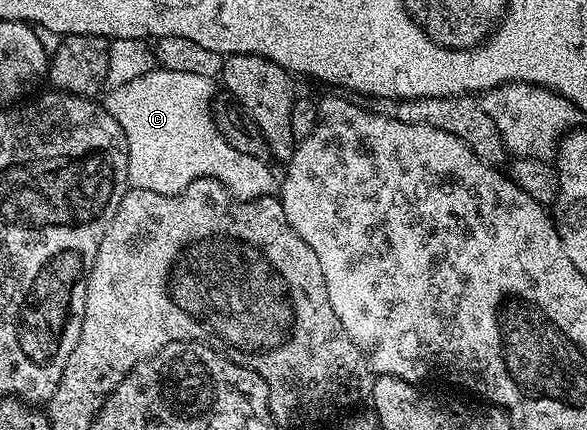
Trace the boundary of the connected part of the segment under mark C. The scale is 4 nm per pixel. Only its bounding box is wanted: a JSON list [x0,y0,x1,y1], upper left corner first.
[104,99,278,199]

